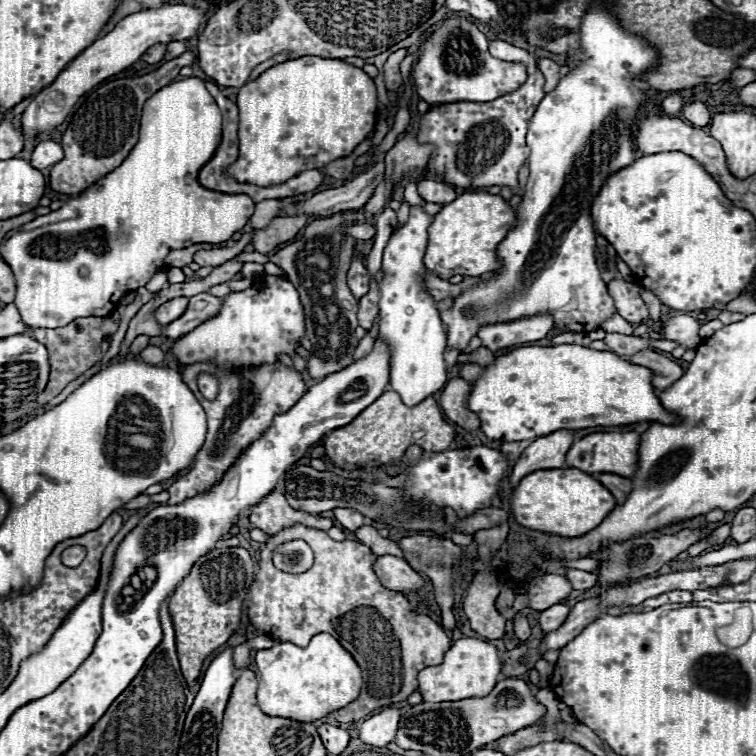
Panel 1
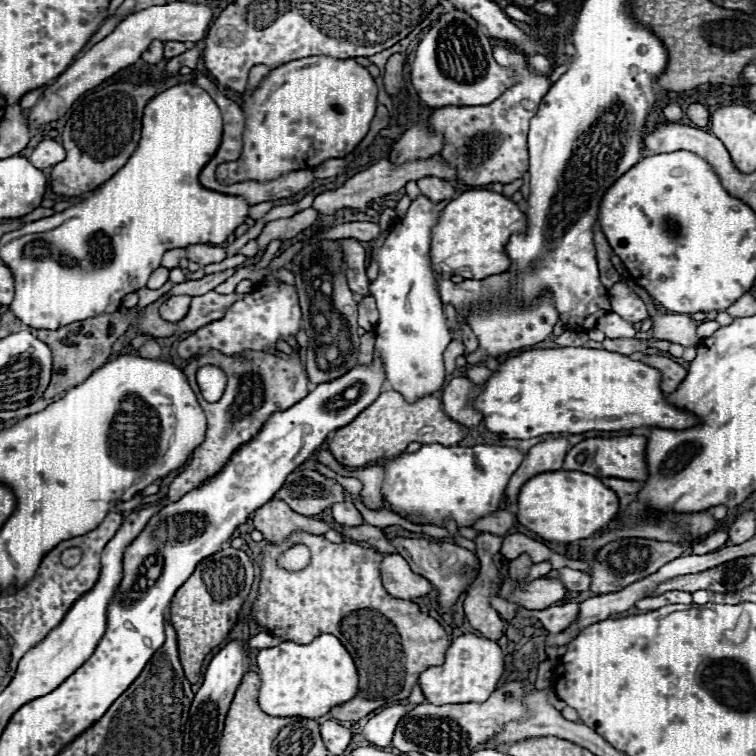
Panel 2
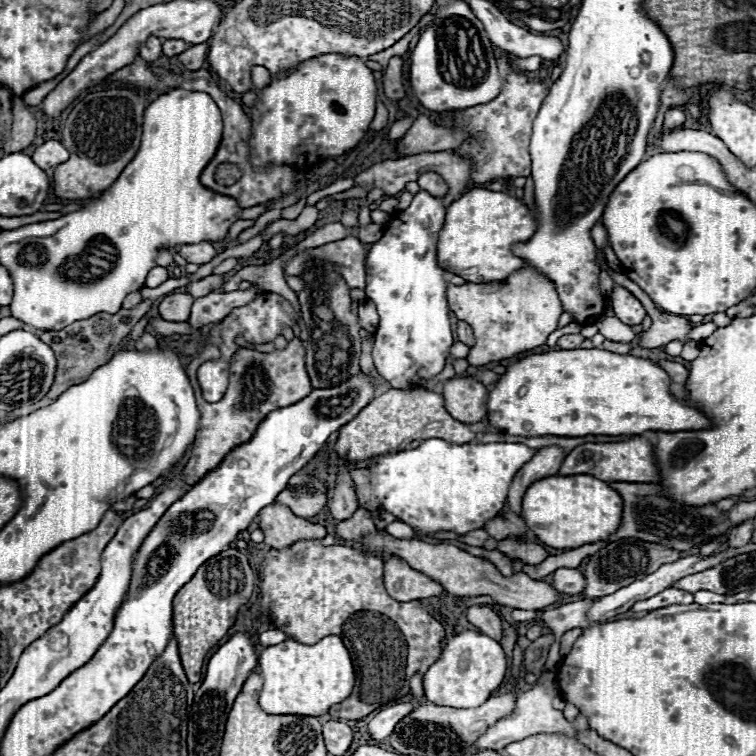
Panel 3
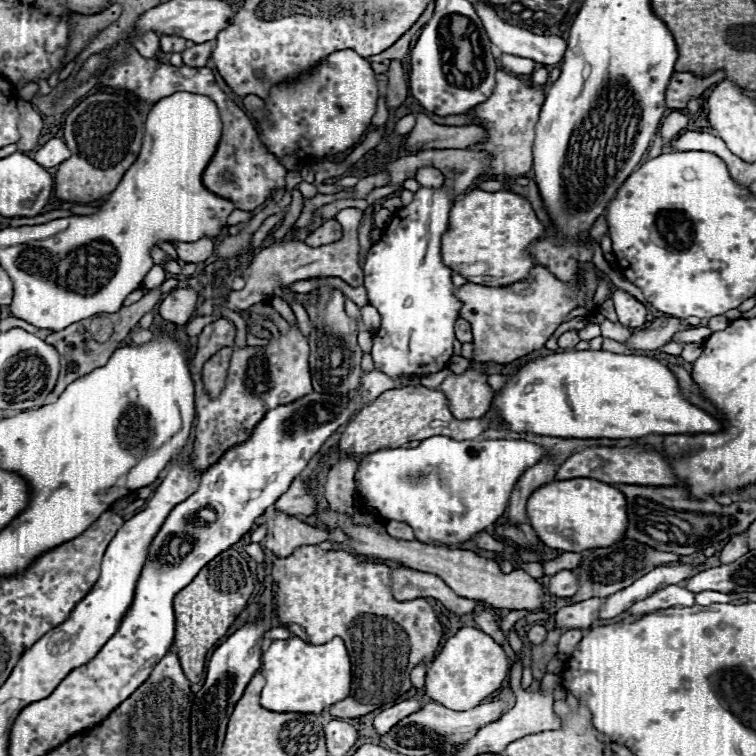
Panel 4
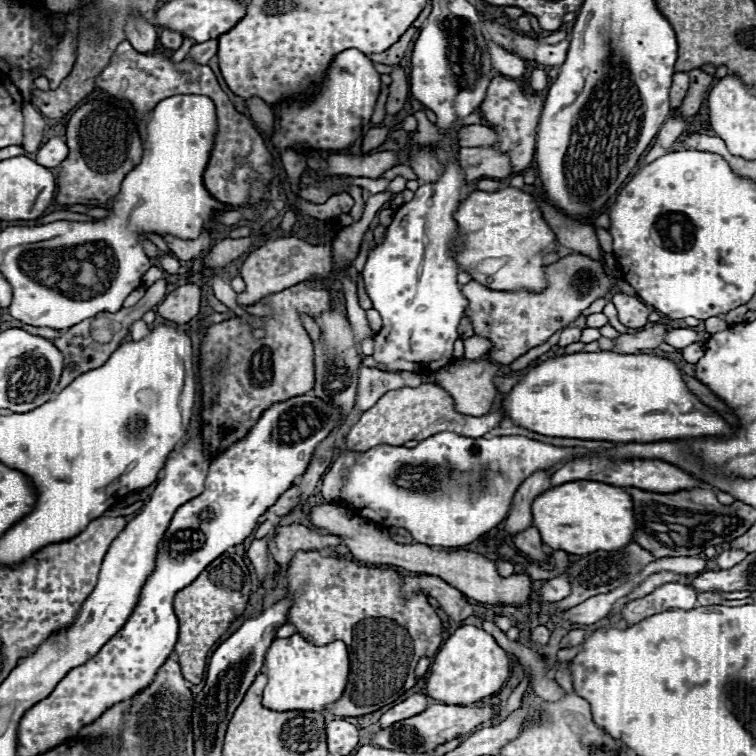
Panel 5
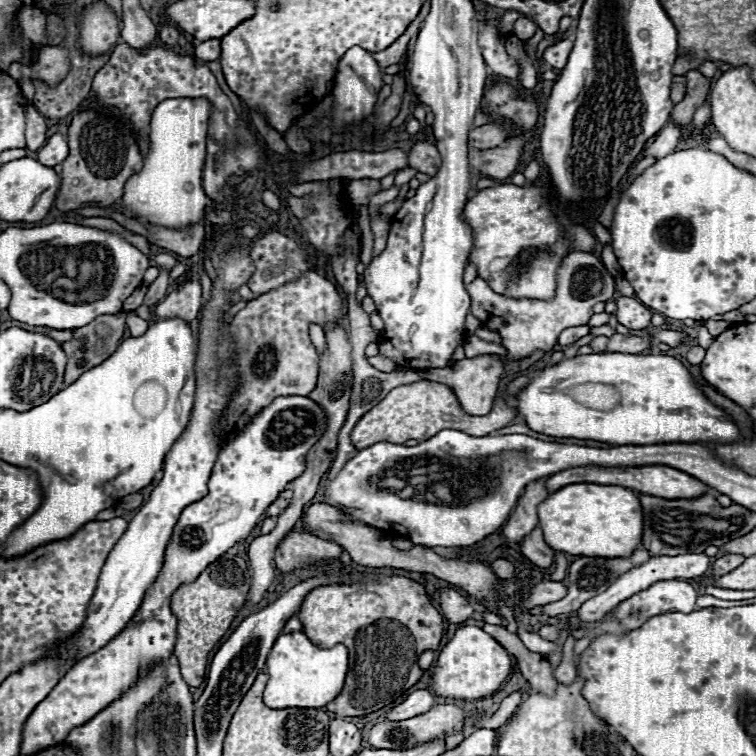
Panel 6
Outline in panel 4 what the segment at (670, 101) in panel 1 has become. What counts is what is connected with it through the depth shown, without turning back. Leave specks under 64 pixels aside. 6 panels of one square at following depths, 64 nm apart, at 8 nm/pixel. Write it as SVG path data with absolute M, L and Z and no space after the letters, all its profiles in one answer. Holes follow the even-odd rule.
M680 110L670 112L670 114L664 118L662 128L660 128L662 138L664 138L664 144L668 144L672 138L676 138L676 136L686 128L686 124L688 124L688 118L686 118Z

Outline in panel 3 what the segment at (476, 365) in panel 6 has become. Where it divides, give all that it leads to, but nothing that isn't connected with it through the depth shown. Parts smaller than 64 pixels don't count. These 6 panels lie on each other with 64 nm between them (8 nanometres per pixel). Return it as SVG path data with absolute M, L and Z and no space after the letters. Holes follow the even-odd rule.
M452 378L444 382L442 396L446 400L446 410L452 418L474 424L486 416L486 396L488 390L474 378Z

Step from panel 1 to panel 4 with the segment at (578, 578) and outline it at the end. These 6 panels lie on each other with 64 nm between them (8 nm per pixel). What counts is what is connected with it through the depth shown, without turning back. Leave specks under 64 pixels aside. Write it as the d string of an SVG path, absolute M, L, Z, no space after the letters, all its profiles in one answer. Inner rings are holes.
M562 570L562 572L554 574L554 576L550 578L548 592L550 592L552 596L560 596L560 598L574 596L574 594L578 592L578 580L576 580L576 574L570 572L570 570Z

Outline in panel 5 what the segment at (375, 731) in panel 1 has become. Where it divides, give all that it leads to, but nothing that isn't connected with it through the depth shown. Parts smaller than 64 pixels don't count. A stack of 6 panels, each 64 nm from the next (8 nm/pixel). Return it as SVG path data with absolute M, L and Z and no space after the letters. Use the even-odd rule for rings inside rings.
M414 694L410 698L406 698L404 702L396 704L394 708L390 708L388 712L384 712L378 720L380 728L388 728L388 724L394 724L394 722L400 722L404 718L410 718L410 716L416 716L420 712L424 712L424 708L428 706L428 698L424 694Z

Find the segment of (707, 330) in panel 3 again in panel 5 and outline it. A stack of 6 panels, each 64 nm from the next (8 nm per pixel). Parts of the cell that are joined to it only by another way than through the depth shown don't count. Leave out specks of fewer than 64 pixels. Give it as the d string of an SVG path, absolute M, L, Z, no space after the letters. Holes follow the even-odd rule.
M676 328L672 332L666 334L666 342L674 348L686 348L694 342L702 342L704 340L704 330L692 330L692 328Z

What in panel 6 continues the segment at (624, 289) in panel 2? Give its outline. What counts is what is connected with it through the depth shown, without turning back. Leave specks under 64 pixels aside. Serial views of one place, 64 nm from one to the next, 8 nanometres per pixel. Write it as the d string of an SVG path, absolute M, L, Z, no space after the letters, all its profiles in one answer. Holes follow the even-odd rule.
M620 296L616 300L616 306L618 306L616 318L626 328L630 328L630 330L642 330L642 328L646 328L650 324L652 312L640 300L630 298L630 296Z

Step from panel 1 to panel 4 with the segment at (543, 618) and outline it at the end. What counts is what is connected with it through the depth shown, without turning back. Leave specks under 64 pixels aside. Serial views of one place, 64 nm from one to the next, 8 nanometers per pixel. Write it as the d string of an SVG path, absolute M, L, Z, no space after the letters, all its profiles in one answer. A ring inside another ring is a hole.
M588 598L570 606L560 608L558 612L550 614L550 620L560 630L572 630L572 628L590 628L590 624L596 620L596 610L604 604L606 598ZM512 610L510 613L503 619L500 620L500 627L503 632L509 631L513 625L520 620L521 618L527 616L529 611L527 610Z

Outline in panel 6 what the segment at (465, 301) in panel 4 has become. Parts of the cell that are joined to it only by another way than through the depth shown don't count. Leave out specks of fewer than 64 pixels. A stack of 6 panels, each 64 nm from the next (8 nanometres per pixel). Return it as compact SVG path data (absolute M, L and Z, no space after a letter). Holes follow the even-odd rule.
M570 252L558 268L556 282L558 286L552 300L512 300L492 292L480 277L466 285L471 298L470 314L482 322L480 328L500 336L502 346L506 348L506 356L500 356L502 360L520 360L530 356L534 350L552 350L564 328L588 324L592 306L614 296L614 278L604 268L602 260L588 252Z

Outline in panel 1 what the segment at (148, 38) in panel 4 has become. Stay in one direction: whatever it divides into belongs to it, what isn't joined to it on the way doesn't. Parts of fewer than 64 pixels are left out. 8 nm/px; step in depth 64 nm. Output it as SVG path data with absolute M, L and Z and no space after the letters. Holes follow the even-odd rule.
M154 44L152 48L148 48L148 52L142 56L142 60L148 64L156 64L164 58L164 52L166 52L166 44Z

